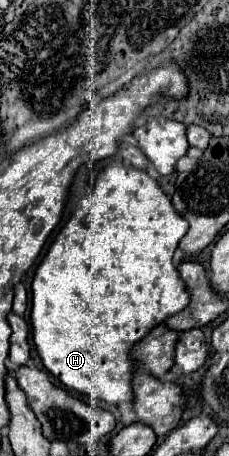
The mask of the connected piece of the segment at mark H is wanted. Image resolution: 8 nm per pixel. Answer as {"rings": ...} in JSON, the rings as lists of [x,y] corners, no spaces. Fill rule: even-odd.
{"rings":[[[111,162],[111,164],[101,168],[101,172],[97,174],[91,190],[87,192],[87,196],[81,196],[77,200],[77,206],[73,208],[71,218],[65,222],[65,226],[59,230],[57,238],[49,246],[45,258],[41,260],[41,264],[35,270],[33,284],[31,284],[31,292],[33,292],[33,298],[31,298],[33,342],[35,342],[37,354],[43,360],[45,368],[55,378],[59,378],[61,384],[65,384],[67,388],[77,390],[77,392],[81,392],[85,396],[101,398],[101,400],[105,400],[109,404],[119,404],[119,402],[131,402],[133,400],[133,394],[131,394],[131,370],[133,370],[133,364],[131,364],[131,358],[129,358],[131,346],[137,340],[141,340],[153,326],[157,326],[165,318],[181,312],[185,308],[185,304],[189,302],[189,294],[187,294],[185,282],[181,280],[179,272],[175,270],[175,266],[171,262],[173,254],[175,254],[175,248],[177,248],[179,240],[185,236],[185,232],[187,232],[187,222],[183,220],[183,216],[179,216],[175,212],[175,208],[171,204],[171,198],[161,190],[159,182],[155,178],[151,178],[145,170],[139,170],[139,168],[133,168],[133,166],[125,166],[121,162]]]}

